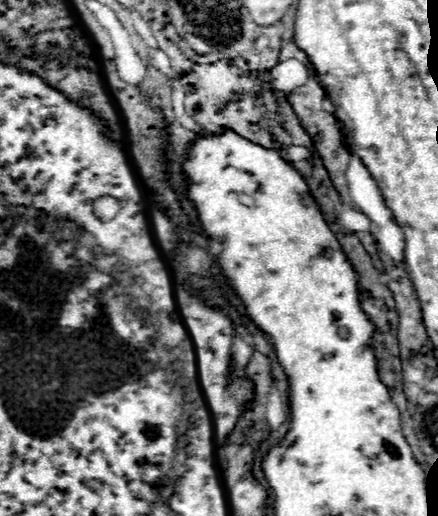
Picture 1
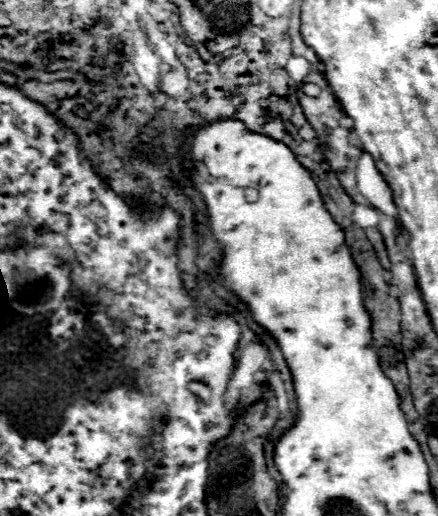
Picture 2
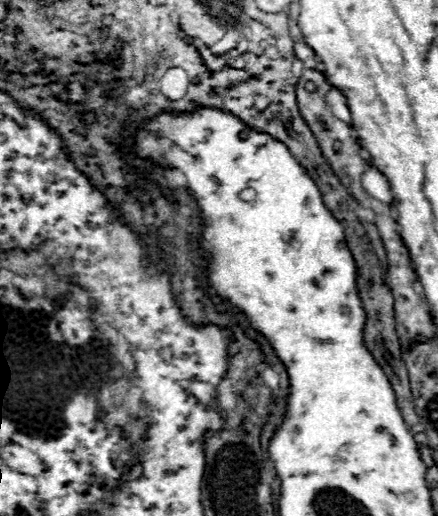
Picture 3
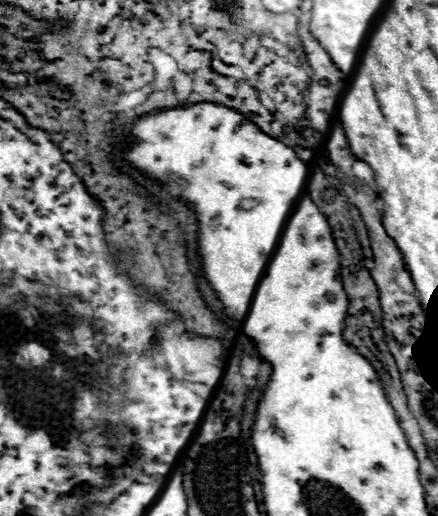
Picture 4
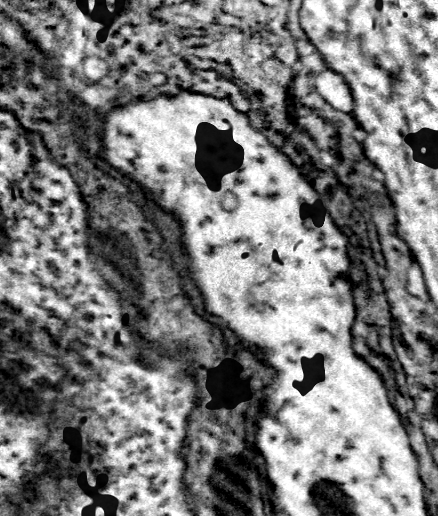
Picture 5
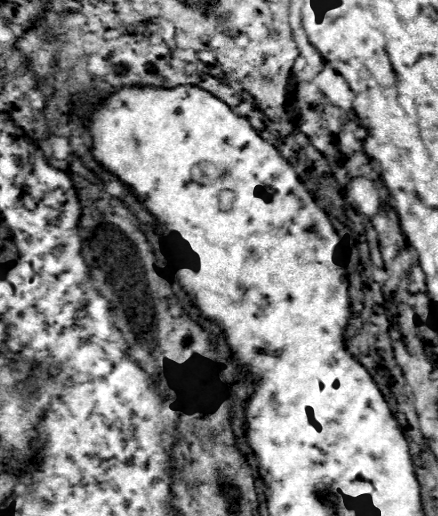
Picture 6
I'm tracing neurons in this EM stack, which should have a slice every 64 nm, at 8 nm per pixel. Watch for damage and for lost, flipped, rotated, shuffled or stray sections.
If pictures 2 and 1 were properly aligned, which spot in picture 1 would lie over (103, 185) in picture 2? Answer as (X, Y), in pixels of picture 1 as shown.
(120, 179)

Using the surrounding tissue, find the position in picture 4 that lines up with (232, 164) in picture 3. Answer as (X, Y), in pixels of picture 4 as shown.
(243, 169)

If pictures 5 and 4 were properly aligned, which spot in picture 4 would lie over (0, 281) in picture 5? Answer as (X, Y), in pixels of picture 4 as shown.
(9, 286)

